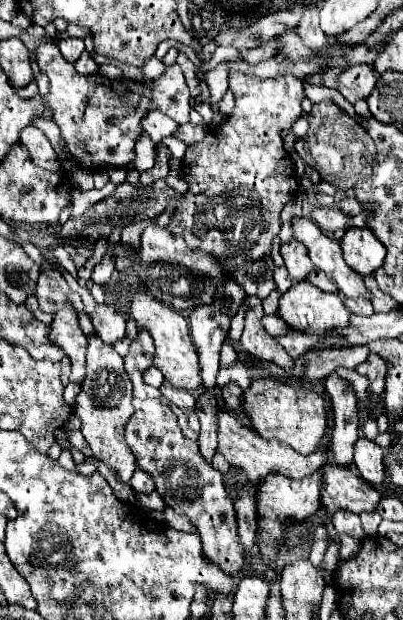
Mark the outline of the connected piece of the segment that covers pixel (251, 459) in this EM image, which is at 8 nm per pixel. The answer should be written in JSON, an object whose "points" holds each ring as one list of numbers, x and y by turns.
{"points":[[218,411,218,451,228,459,230,467,246,473,246,477,252,483,262,481,268,473,282,473,290,479,302,479,306,475,312,475,314,471,322,469,328,463,328,455,324,451,314,451,310,455,300,455,288,445,282,445,280,441,266,441,264,437,258,437,250,427,246,427,234,413,230,411]]}

